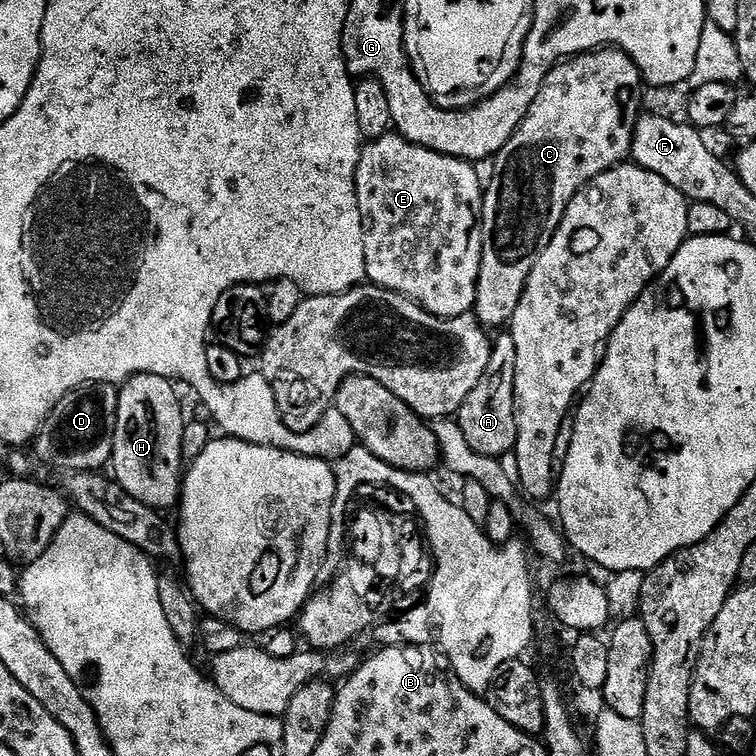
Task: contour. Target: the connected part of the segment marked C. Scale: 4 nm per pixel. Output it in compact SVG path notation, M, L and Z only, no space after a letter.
M615 46L601 48L594 52L581 52L579 56L573 56L557 64L542 82L542 90L538 90L538 98L534 98L534 106L530 106L526 118L518 126L518 130L512 135L510 142L506 142L506 146L502 146L502 150L496 153L494 157L496 161L494 178L487 181L484 188L484 210L480 217L480 229L484 241L482 242L480 273L476 283L474 315L478 317L485 329L493 330L492 328L496 328L495 330L500 330L511 321L514 310L518 310L518 302L524 293L526 278L530 274L530 270L534 270L534 262L538 262L538 254L542 254L542 250L546 250L546 246L550 246L550 242L554 238L554 234L574 197L594 178L598 178L603 172L608 172L611 168L615 168L616 165L623 164L629 159L636 122L642 115L641 91L642 77L638 66L625 52L620 51Z

